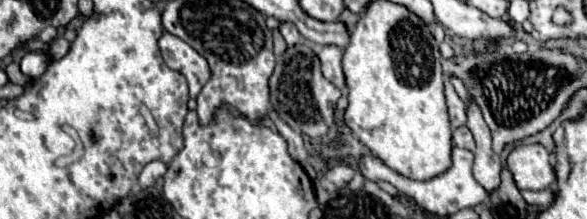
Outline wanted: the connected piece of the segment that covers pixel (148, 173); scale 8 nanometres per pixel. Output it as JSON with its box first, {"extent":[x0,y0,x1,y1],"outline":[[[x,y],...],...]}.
{"extent":[139,160,167,186],"outline":[[[153,160],[153,162],[143,166],[139,182],[141,182],[141,186],[153,186],[155,180],[161,178],[165,172],[167,172],[167,164],[161,162],[161,160]]]}

